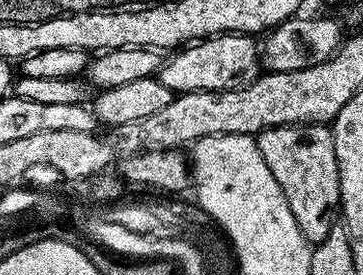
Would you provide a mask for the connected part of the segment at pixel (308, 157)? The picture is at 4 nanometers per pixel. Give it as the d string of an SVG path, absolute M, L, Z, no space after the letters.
M325 124L273 126L262 130L256 139L263 160L267 160L267 168L271 168L271 176L279 180L279 188L283 188L287 196L299 232L303 232L310 244L322 242L327 232L333 230L341 205L332 129Z

